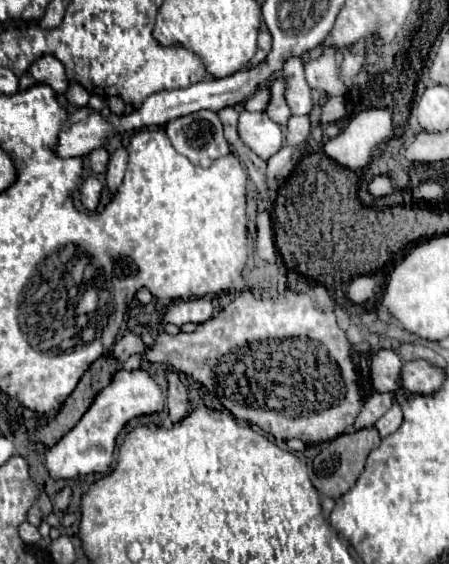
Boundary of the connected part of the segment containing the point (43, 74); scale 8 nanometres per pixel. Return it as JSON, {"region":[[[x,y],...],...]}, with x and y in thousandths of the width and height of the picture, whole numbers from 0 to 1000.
{"region":[[[120,98],[89,101],[85,108],[76,108],[76,115],[67,115],[67,122],[45,137],[45,158],[49,161],[67,154],[67,133],[80,147],[111,151],[129,168],[138,168],[151,158],[147,122]]]}

